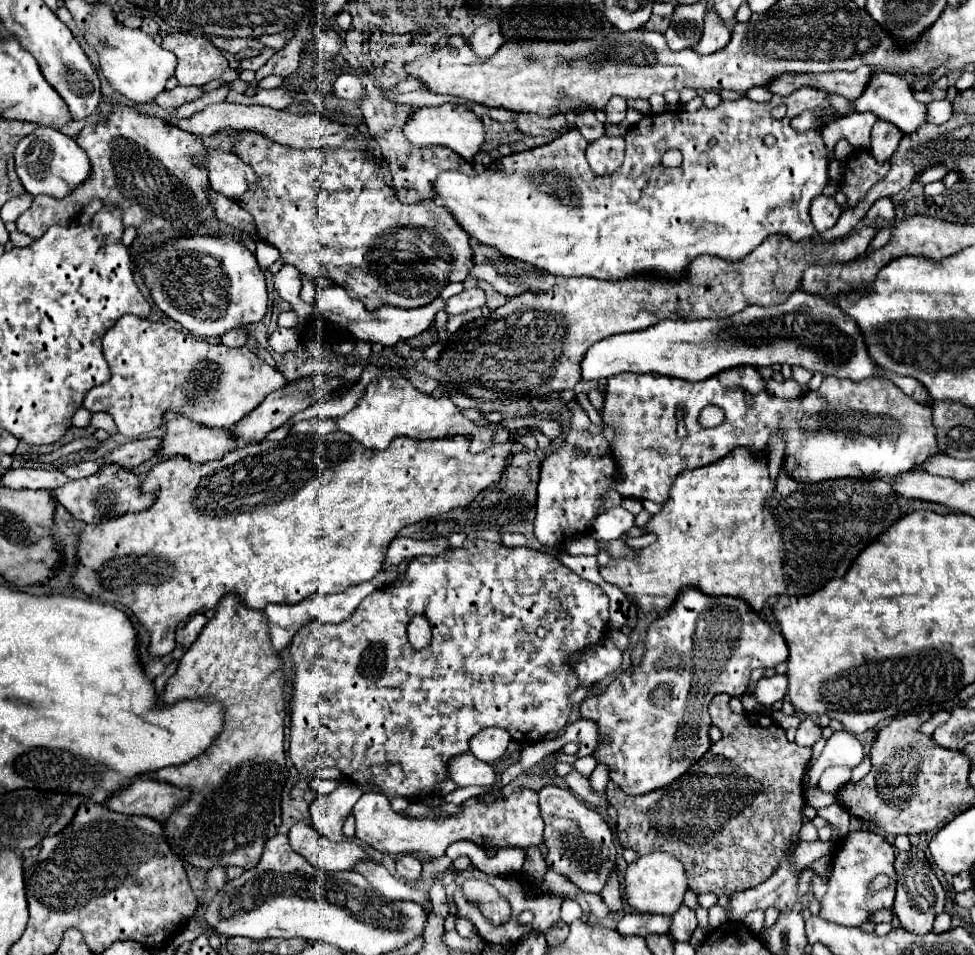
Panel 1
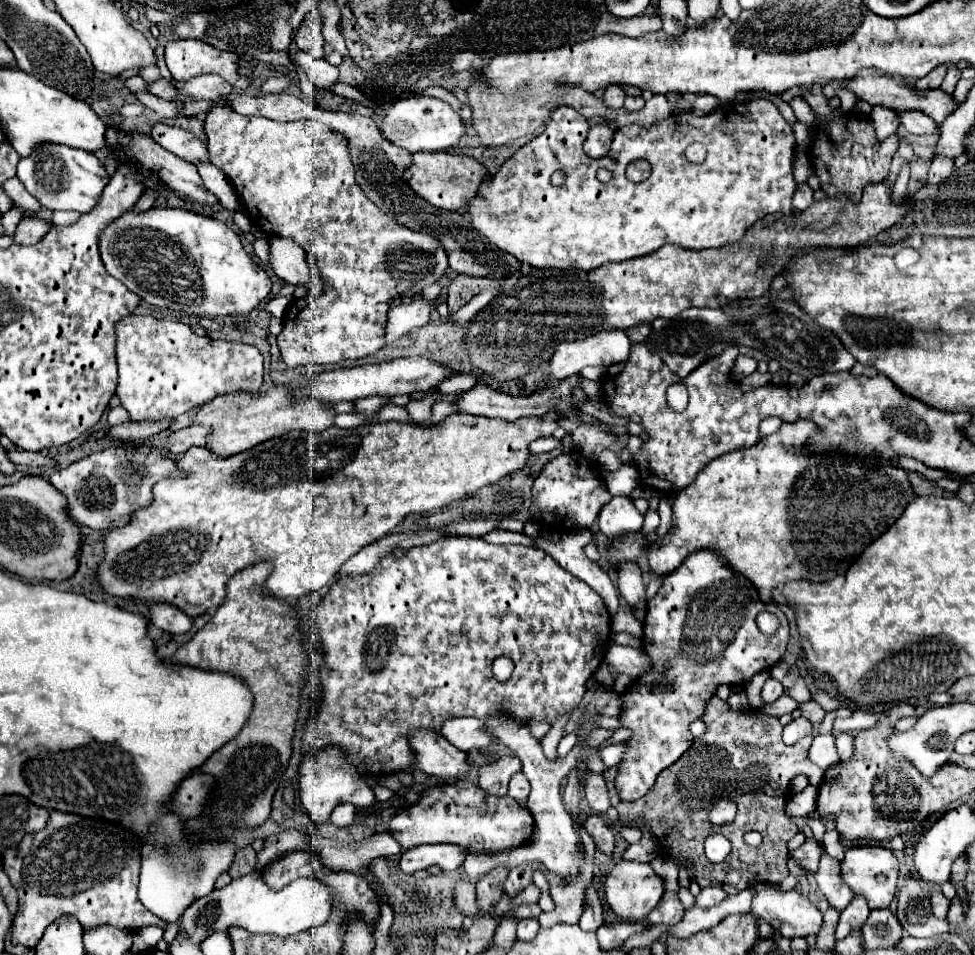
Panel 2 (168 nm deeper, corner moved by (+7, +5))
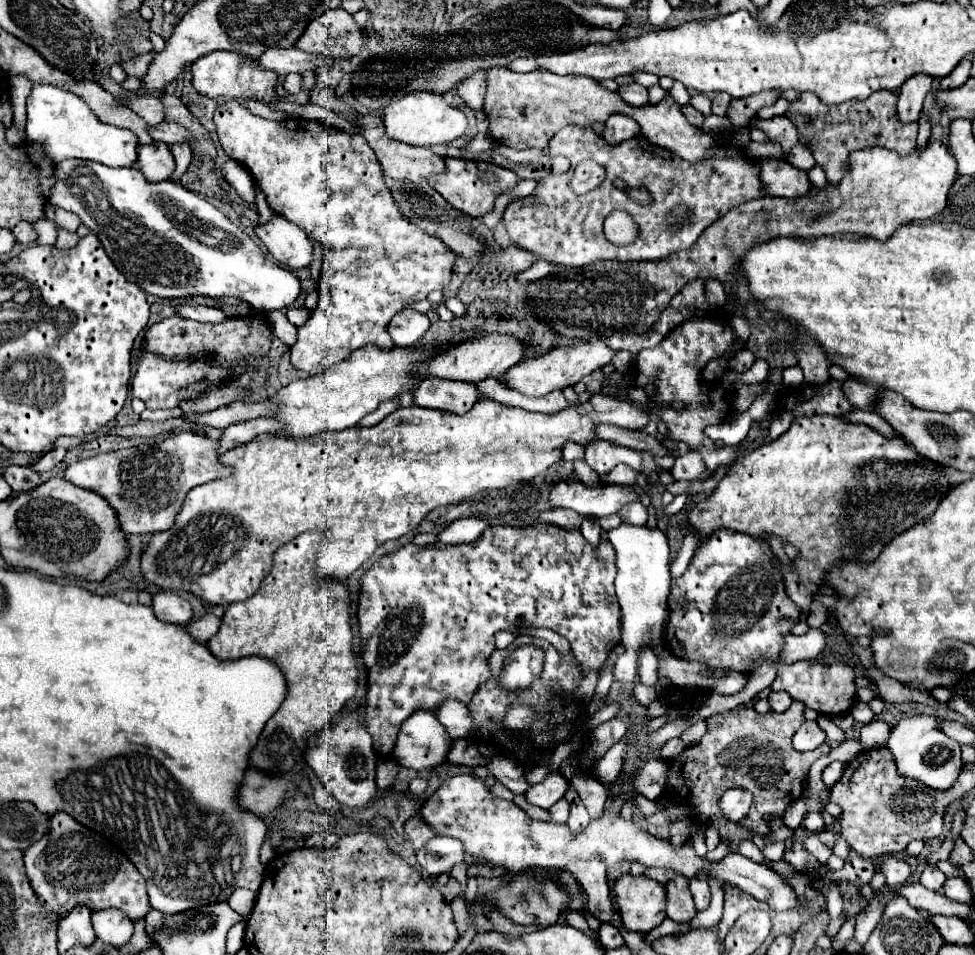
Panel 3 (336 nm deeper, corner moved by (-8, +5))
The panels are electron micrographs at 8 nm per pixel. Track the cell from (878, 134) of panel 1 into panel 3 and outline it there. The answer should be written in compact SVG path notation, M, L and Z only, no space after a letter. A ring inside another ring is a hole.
M912 76L912 80L904 82L898 94L898 118L902 122L918 120L924 98L932 90L932 82L932 76Z

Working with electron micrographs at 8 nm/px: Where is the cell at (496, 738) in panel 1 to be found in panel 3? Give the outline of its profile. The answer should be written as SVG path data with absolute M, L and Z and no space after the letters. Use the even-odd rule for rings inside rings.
M446 700L436 708L436 718L446 728L446 732L452 738L468 738L472 732L472 718L466 708L466 704L460 704L458 700Z

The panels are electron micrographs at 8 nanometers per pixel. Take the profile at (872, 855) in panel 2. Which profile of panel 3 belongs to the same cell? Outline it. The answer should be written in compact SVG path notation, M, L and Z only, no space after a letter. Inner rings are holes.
M886 856L884 862L882 862L882 870L884 870L884 874L886 874L886 884L888 884L890 888L902 886L902 884L908 880L908 876L912 874L912 870L910 870L910 866L906 864L906 860L896 858L896 856Z

